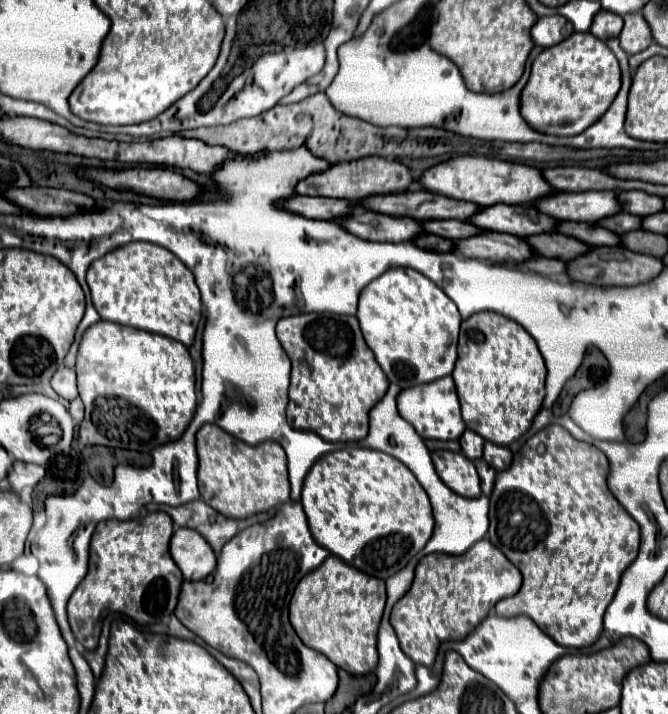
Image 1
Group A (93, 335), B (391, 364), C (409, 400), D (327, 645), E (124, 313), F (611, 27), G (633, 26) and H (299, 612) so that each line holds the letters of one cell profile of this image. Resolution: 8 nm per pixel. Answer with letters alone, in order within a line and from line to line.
A
B
C
D H
E
F
G

